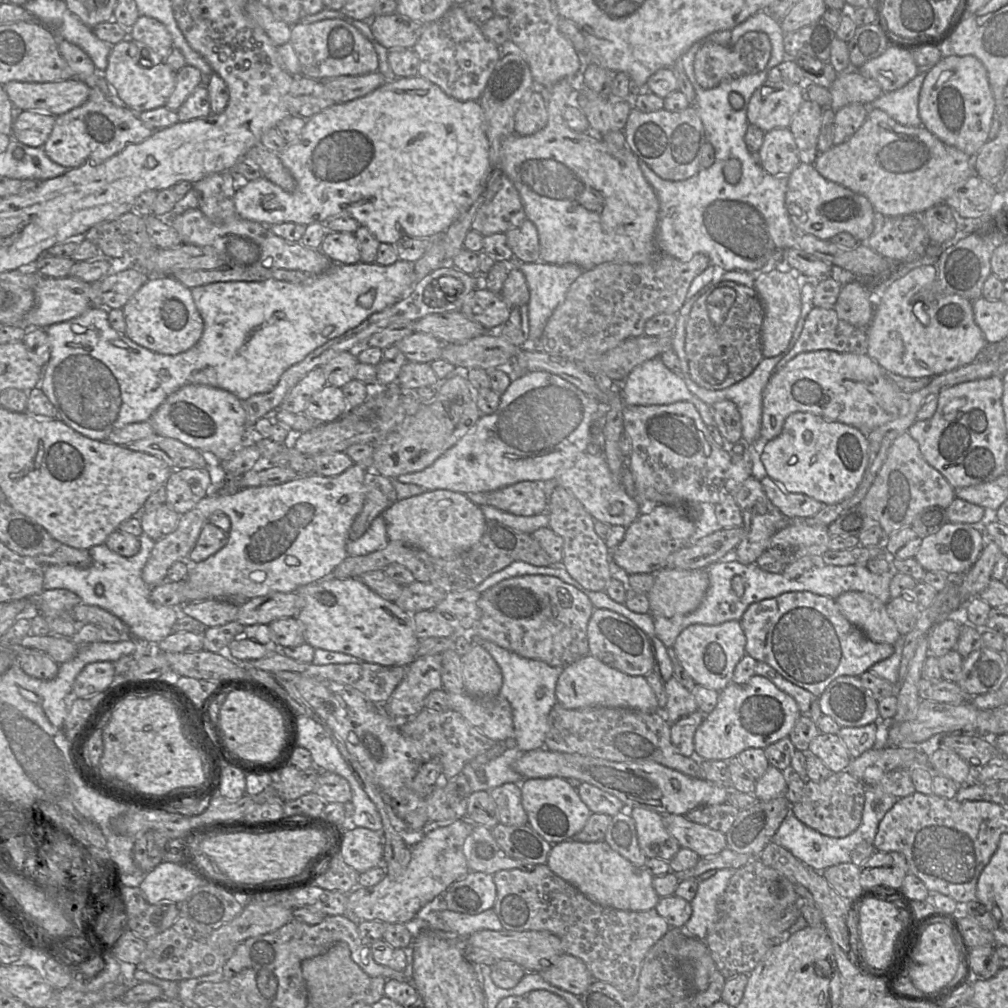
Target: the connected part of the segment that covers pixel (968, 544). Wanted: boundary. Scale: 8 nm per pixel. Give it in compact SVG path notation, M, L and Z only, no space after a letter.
M946 523L936 533L922 539L915 559L927 572L965 574L977 561L986 544L986 534L971 524Z

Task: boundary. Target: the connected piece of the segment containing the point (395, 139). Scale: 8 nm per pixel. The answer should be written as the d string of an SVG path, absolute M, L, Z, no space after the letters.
M397 77L388 80L370 94L345 103L335 103L306 120L301 134L287 143L282 152L276 153L283 165L297 181L294 192L286 192L280 186L261 177L254 181L238 183L234 180L234 208L243 219L272 226L283 222L293 222L308 226L323 223L338 216L348 215L365 226L380 243L396 245L405 239L433 239L442 235L457 218L464 213L480 195L485 193L486 172L489 167L489 142L483 109L478 100L460 101L447 95L439 86L421 77Z

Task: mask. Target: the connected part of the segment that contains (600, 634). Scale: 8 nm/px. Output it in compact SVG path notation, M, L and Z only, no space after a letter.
M594 609L588 622L589 654L630 676L646 676L654 670L649 637L633 622L607 609Z

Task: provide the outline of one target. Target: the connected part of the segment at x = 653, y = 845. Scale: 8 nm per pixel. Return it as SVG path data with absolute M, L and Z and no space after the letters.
M633 807L638 843L647 858L670 861L681 848L678 840L666 829L663 815L644 808Z

